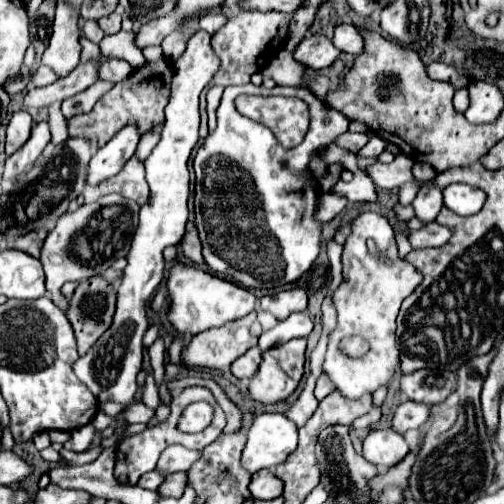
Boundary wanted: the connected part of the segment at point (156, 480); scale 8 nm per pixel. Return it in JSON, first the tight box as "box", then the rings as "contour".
{"box":[137,469,167,491],"contour":[[[153,469],[153,471],[149,471],[147,475],[143,475],[137,485],[139,485],[139,487],[145,487],[145,489],[155,489],[155,491],[157,491],[157,489],[163,485],[165,477],[167,477],[167,473],[163,473],[163,471],[159,471],[159,469]]]}

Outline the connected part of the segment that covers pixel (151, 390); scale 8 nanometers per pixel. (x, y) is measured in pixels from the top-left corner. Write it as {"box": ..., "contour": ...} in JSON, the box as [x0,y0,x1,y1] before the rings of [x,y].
{"box":[143,375,161,409],"contour":[[[149,375],[149,377],[145,379],[143,403],[145,403],[147,407],[151,407],[151,409],[157,409],[157,407],[159,407],[159,403],[161,403],[161,399],[159,399],[159,393],[157,393],[157,383],[155,383],[153,375]]]}

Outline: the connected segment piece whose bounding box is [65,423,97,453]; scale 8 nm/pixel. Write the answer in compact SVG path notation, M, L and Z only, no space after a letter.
M89 423L87 427L81 427L81 429L75 429L73 433L71 433L71 439L65 443L65 449L71 449L71 451L77 451L77 453L81 453L81 451L87 451L89 447L91 447L91 443L93 443L93 439L95 439L95 427Z

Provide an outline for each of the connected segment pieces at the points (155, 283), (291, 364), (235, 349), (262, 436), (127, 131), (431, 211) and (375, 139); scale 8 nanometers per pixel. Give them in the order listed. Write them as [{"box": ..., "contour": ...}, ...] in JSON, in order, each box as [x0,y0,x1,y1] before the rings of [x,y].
[{"box":[73,31,221,405],"contour":[[[197,31],[189,41],[185,53],[173,65],[175,75],[171,81],[171,99],[165,107],[165,123],[161,141],[145,161],[147,183],[151,189],[149,201],[141,207],[139,225],[133,235],[131,251],[127,255],[129,265],[123,271],[123,279],[117,293],[117,311],[113,325],[105,331],[103,337],[73,363],[75,375],[97,395],[99,401],[119,401],[129,405],[137,389],[137,373],[141,371],[143,361],[143,335],[149,327],[147,305],[163,281],[163,249],[177,245],[185,235],[187,223],[187,197],[189,197],[189,169],[187,161],[197,143],[199,131],[199,93],[219,71],[221,61],[211,47],[211,35]]]},{"box":[249,339,305,405],"contour":[[[291,339],[265,351],[261,367],[251,379],[249,395],[265,405],[289,397],[303,377],[305,345],[305,339]]]},{"box":[165,313,261,381],"contour":[[[249,313],[247,317],[225,323],[223,327],[217,327],[217,329],[207,329],[203,333],[197,333],[189,341],[189,345],[183,349],[181,363],[177,363],[177,365],[167,363],[165,365],[165,379],[167,381],[175,379],[179,375],[179,371],[183,371],[185,367],[207,367],[207,369],[227,371],[237,357],[241,357],[245,351],[249,351],[253,345],[257,345],[259,335],[261,335],[261,325],[257,321],[257,313]]]},{"box":[241,413,297,473],"contour":[[[263,413],[255,417],[247,445],[243,449],[241,467],[249,473],[269,469],[283,463],[297,449],[297,427],[281,413]]]},{"box":[87,125,139,185],"contour":[[[125,125],[119,133],[115,133],[113,139],[91,157],[87,181],[91,185],[99,185],[103,179],[117,175],[125,161],[135,153],[139,137],[137,125]]]},{"box":[413,183,443,223],"contour":[[[425,183],[413,201],[415,215],[421,221],[429,223],[429,221],[435,221],[441,207],[443,207],[443,191],[435,183]]]},{"box":[359,135,385,159],"contour":[[[371,135],[371,139],[369,139],[369,143],[359,151],[359,155],[363,155],[363,157],[373,157],[373,159],[377,159],[381,153],[383,153],[383,149],[385,149],[385,141],[383,139],[379,139],[379,135]]]}]

